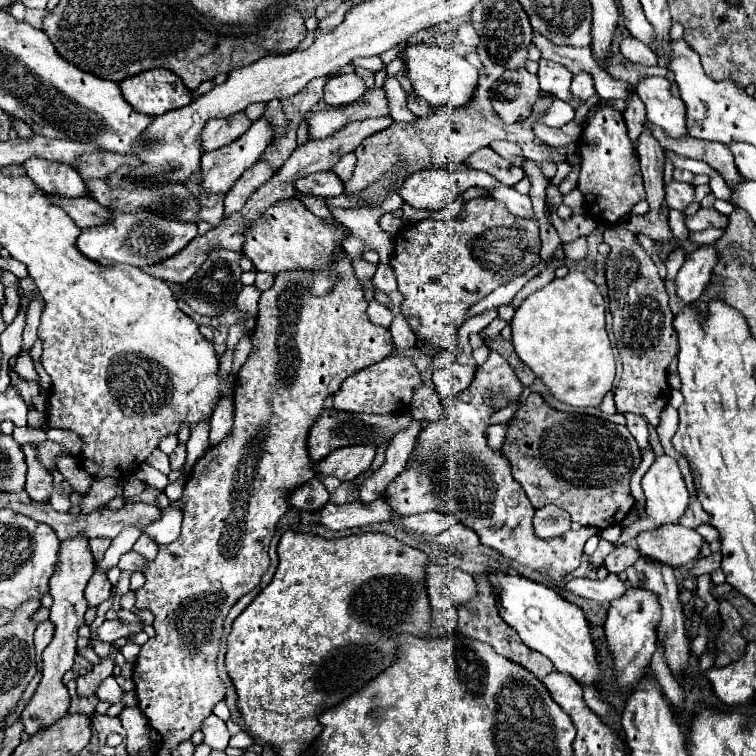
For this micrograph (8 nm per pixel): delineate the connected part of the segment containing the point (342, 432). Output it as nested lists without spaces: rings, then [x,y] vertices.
[[[323,410],[321,416],[313,422],[313,428],[309,430],[307,436],[307,452],[313,464],[321,462],[325,456],[329,456],[333,450],[351,446],[351,444],[381,444],[389,442],[395,432],[407,428],[411,422],[411,414],[349,414],[349,412],[339,412],[339,410]]]

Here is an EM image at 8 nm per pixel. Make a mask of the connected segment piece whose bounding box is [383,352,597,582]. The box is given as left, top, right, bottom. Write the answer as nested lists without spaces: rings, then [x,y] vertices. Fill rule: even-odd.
[[[491,352],[489,360],[479,366],[473,384],[449,400],[441,400],[445,410],[437,422],[427,422],[417,440],[417,460],[413,460],[399,476],[395,476],[385,488],[383,500],[399,516],[411,516],[419,512],[445,512],[457,516],[457,520],[475,530],[481,544],[501,552],[503,556],[533,568],[547,572],[555,582],[573,572],[579,566],[583,546],[589,536],[597,534],[597,528],[571,530],[559,538],[541,540],[533,532],[535,508],[529,504],[521,484],[513,480],[509,460],[501,450],[493,450],[487,442],[487,428],[497,408],[491,406],[491,396],[501,394],[507,400],[517,400],[523,392],[521,380],[517,380],[509,362]]]

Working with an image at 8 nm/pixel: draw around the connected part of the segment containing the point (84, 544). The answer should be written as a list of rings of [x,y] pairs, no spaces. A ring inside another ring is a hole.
[[[73,536],[73,538],[65,538],[59,544],[59,564],[49,580],[49,592],[53,596],[53,606],[51,606],[51,620],[55,624],[55,636],[51,640],[51,644],[43,650],[43,678],[41,684],[37,688],[37,692],[33,694],[31,702],[25,706],[25,710],[21,712],[21,722],[25,726],[27,734],[35,734],[41,728],[47,728],[49,724],[53,724],[55,720],[63,718],[69,710],[69,692],[67,686],[63,684],[63,674],[67,670],[71,670],[73,666],[73,658],[77,656],[77,630],[83,624],[83,614],[87,610],[87,602],[83,596],[83,590],[89,582],[89,578],[95,572],[95,560],[89,552],[89,538],[87,536]]]

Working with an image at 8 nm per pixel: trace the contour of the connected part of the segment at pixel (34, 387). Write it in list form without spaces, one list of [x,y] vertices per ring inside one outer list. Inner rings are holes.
[[[9,368],[8,373],[11,378],[11,384],[13,384],[13,386],[19,390],[21,398],[23,398],[23,400],[29,404],[29,408],[33,408],[31,398],[35,398],[35,396],[37,396],[37,392],[39,392],[39,382],[35,382],[35,380],[21,380],[12,368]]]

